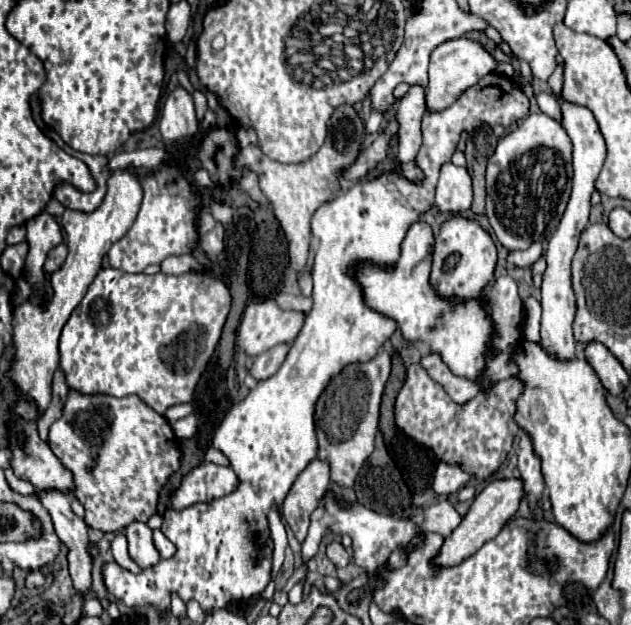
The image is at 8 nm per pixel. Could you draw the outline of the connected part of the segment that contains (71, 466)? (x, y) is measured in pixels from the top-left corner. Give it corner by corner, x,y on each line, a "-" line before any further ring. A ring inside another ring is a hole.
71,388
63,416
49,430
48,443
61,464
73,474
73,496
85,506
85,524
101,532
121,532
131,522
147,522
157,514
159,494
171,474
179,470
183,456
169,422
137,394
113,398
109,394
81,394

